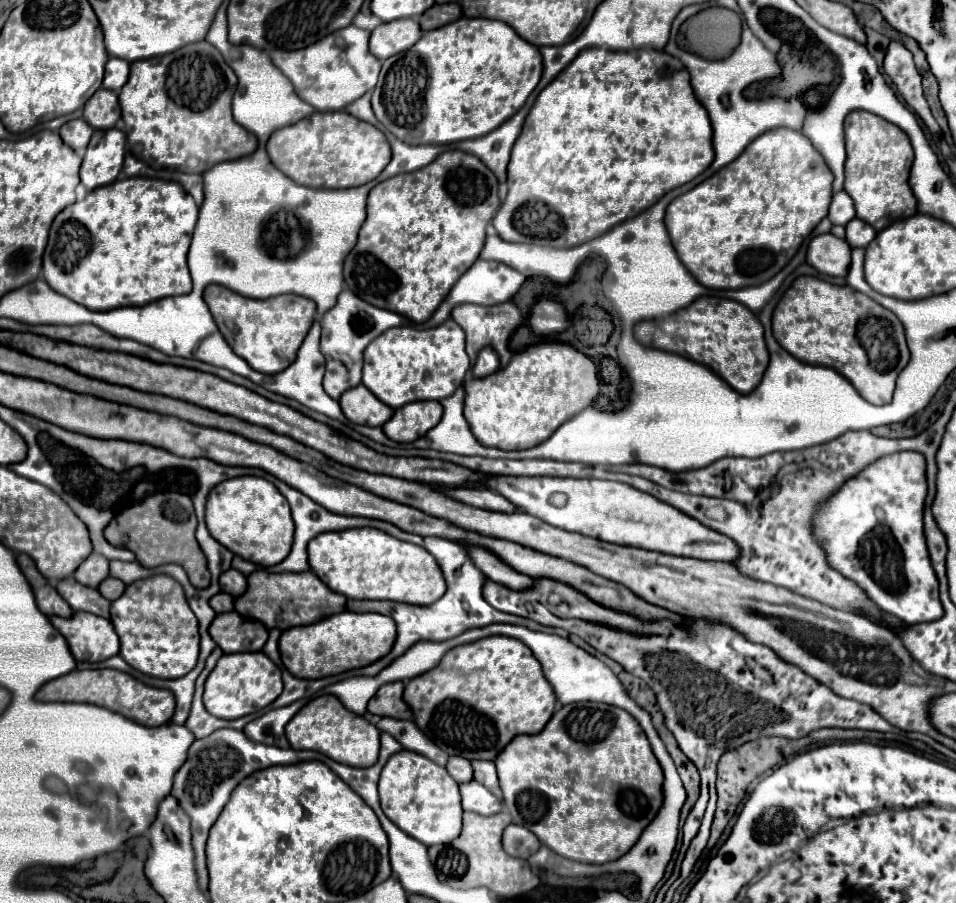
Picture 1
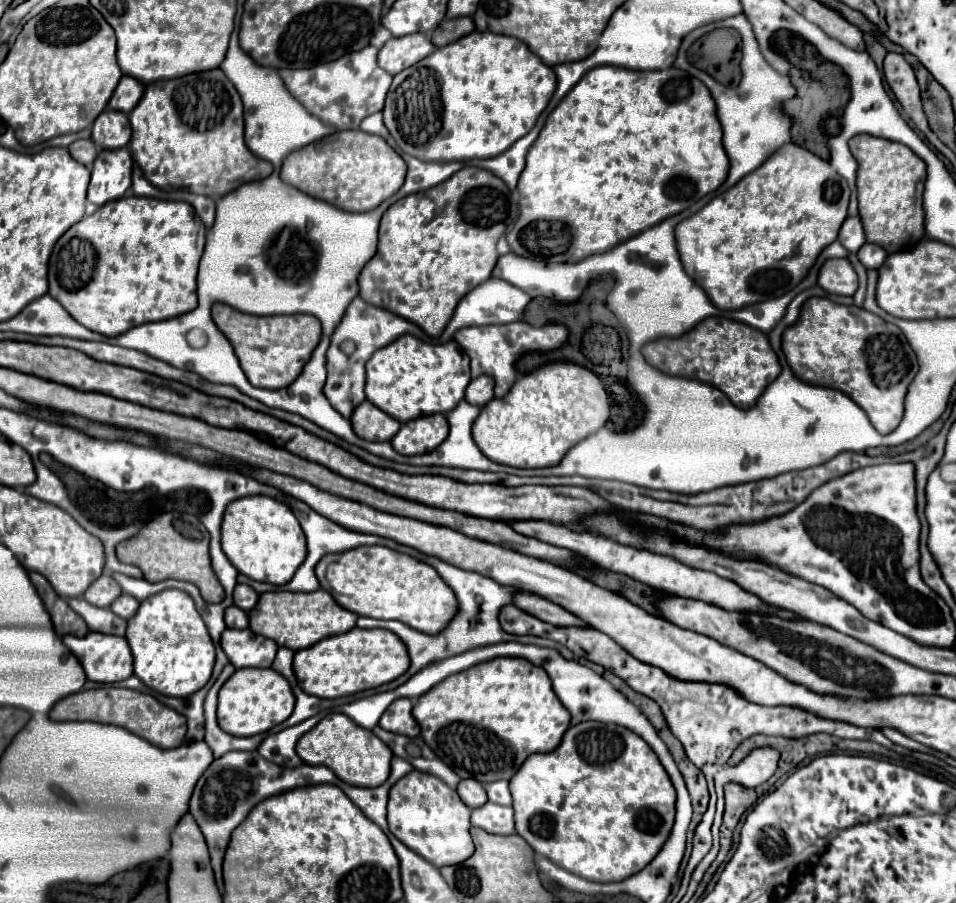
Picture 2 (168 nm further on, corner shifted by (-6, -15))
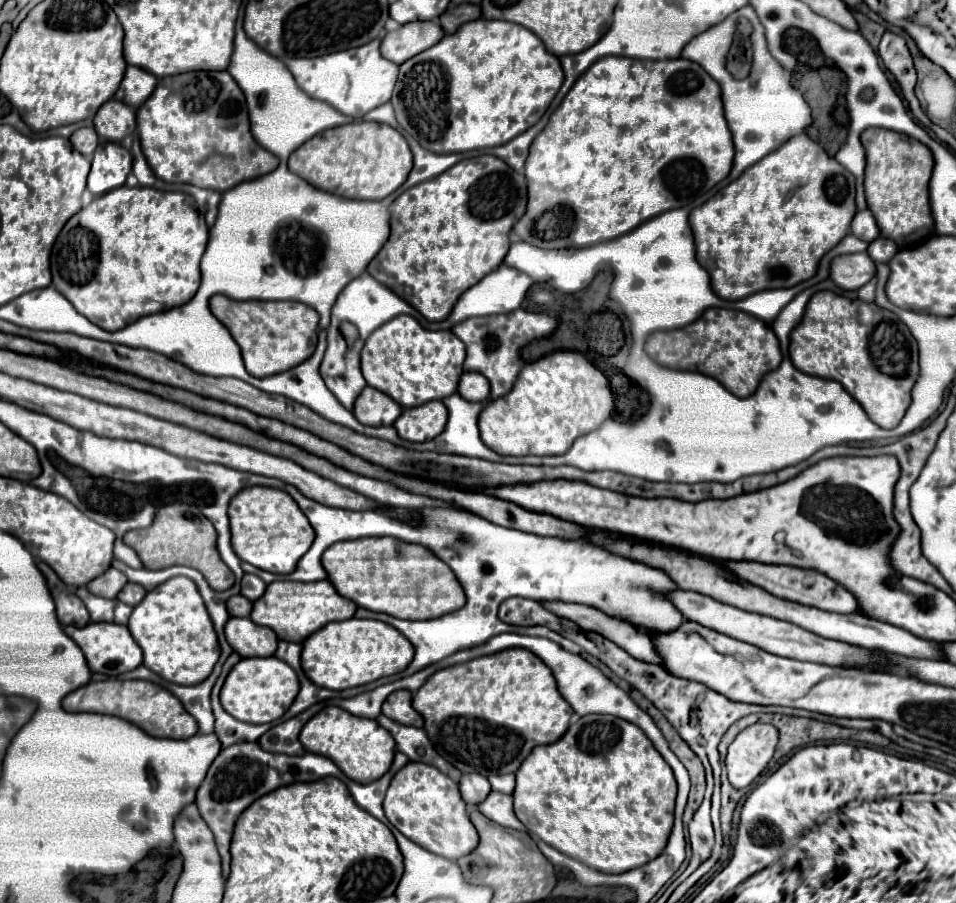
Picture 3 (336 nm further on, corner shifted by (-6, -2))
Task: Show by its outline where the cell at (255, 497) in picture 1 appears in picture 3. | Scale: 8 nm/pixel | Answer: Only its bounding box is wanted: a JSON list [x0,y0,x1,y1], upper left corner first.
[228,486,314,574]

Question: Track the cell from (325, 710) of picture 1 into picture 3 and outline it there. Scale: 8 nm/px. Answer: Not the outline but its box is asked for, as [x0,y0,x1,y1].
[300,706,394,784]

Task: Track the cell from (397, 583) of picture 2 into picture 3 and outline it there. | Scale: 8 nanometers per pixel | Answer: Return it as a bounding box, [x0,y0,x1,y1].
[322,538,466,620]

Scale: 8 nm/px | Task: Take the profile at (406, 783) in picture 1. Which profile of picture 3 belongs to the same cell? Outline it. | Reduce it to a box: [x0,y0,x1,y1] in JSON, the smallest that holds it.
[384,762,478,860]

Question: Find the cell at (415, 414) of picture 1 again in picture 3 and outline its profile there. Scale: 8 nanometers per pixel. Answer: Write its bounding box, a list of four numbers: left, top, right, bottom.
[394,400,448,442]

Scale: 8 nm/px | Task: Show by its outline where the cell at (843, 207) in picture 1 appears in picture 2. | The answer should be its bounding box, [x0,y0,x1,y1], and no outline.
[838,217,866,253]

